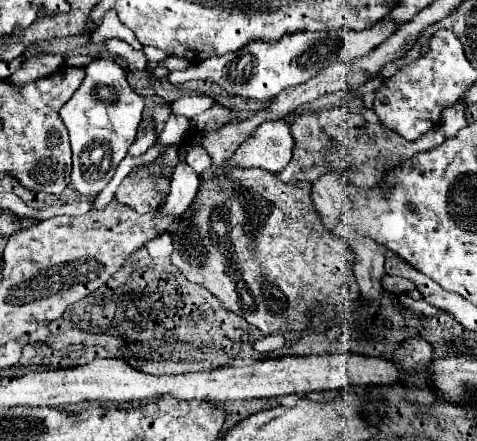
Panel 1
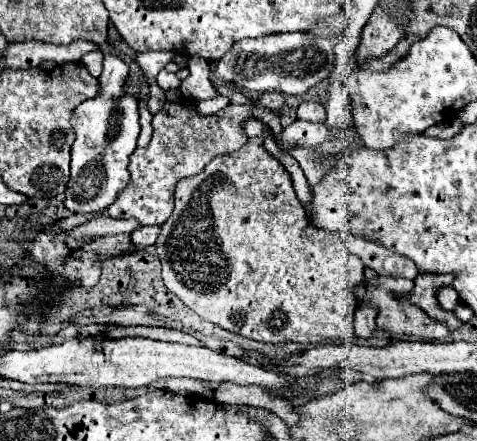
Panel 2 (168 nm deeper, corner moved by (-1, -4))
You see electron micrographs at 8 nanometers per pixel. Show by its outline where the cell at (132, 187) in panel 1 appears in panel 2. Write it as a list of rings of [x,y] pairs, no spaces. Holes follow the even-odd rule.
[[[262,94],[260,98],[250,100],[250,104],[228,104],[224,110],[202,116],[196,110],[196,104],[184,96],[178,102],[166,102],[152,118],[152,140],[146,148],[136,148],[132,154],[132,178],[126,190],[120,192],[120,198],[108,208],[112,218],[136,218],[144,226],[162,226],[174,210],[174,188],[182,178],[194,176],[194,166],[190,158],[196,158],[196,174],[200,174],[206,164],[218,154],[230,154],[240,150],[248,136],[244,132],[244,122],[254,118],[254,108],[268,108],[276,116],[284,106],[282,94]]]

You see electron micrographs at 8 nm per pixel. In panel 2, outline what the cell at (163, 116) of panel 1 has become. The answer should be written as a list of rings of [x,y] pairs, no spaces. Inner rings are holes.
[[[252,138],[242,150],[216,156],[202,174],[197,174],[180,180],[176,184],[175,207],[172,216],[162,224],[160,236],[156,240],[156,250],[162,262],[162,280],[170,292],[174,292],[190,310],[194,310],[204,320],[218,324],[224,330],[230,330],[234,334],[240,334],[244,338],[252,338],[258,342],[268,344],[286,344],[286,342],[300,342],[300,344],[320,344],[326,340],[342,340],[350,342],[354,338],[354,312],[358,306],[358,300],[354,296],[354,288],[364,280],[364,264],[362,260],[352,254],[346,244],[338,238],[338,234],[330,234],[326,230],[318,230],[310,226],[302,204],[296,198],[296,192],[292,188],[290,174],[284,170],[284,166],[272,158],[264,146],[262,138]]]

